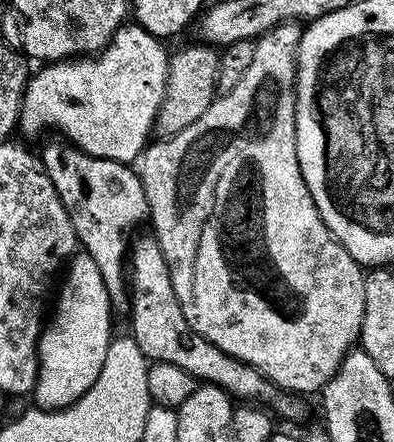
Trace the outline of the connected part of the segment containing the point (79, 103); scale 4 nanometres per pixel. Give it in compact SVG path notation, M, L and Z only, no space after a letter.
M126 23L96 55L42 64L25 87L20 132L33 137L44 129L58 129L64 140L85 153L136 162L150 144L167 87L170 54L161 45L162 38L152 37L142 25Z

